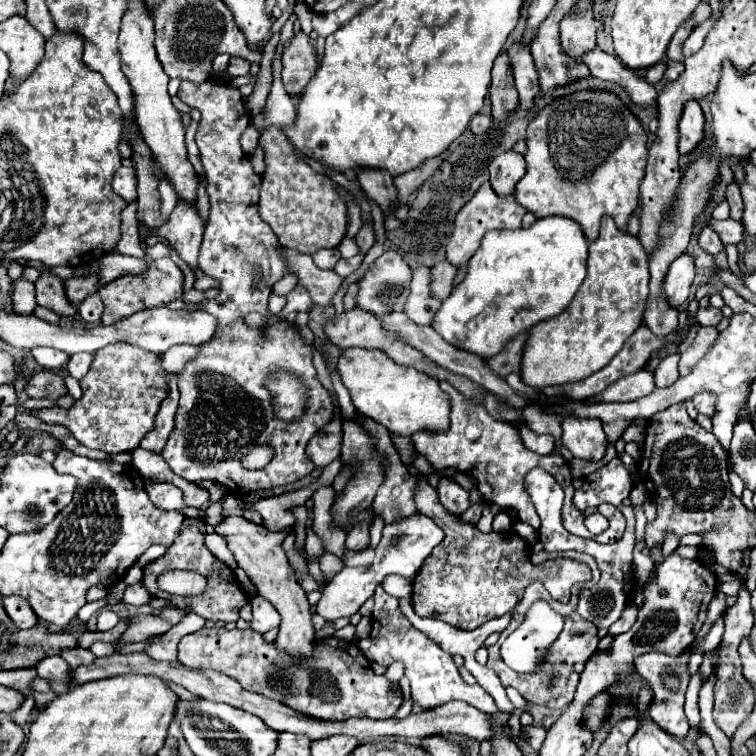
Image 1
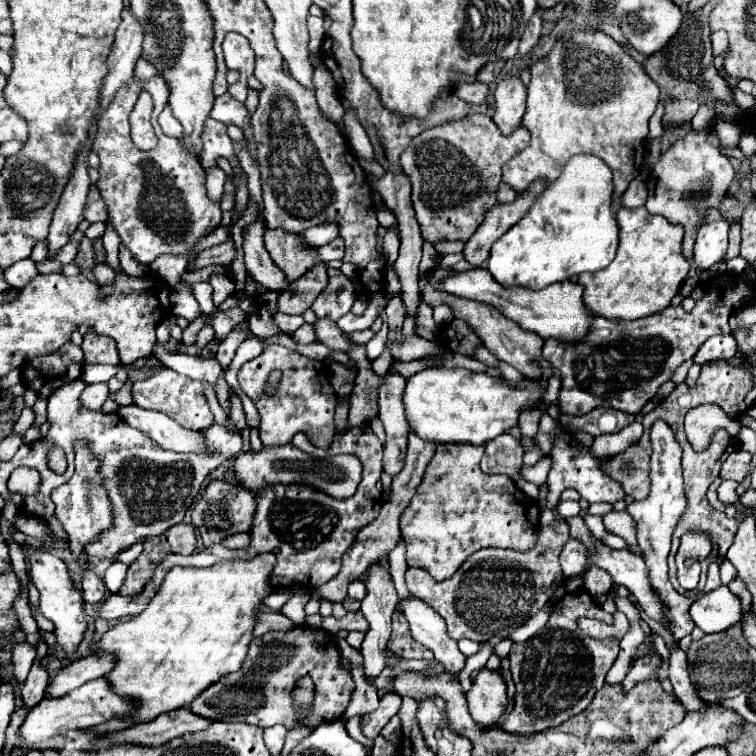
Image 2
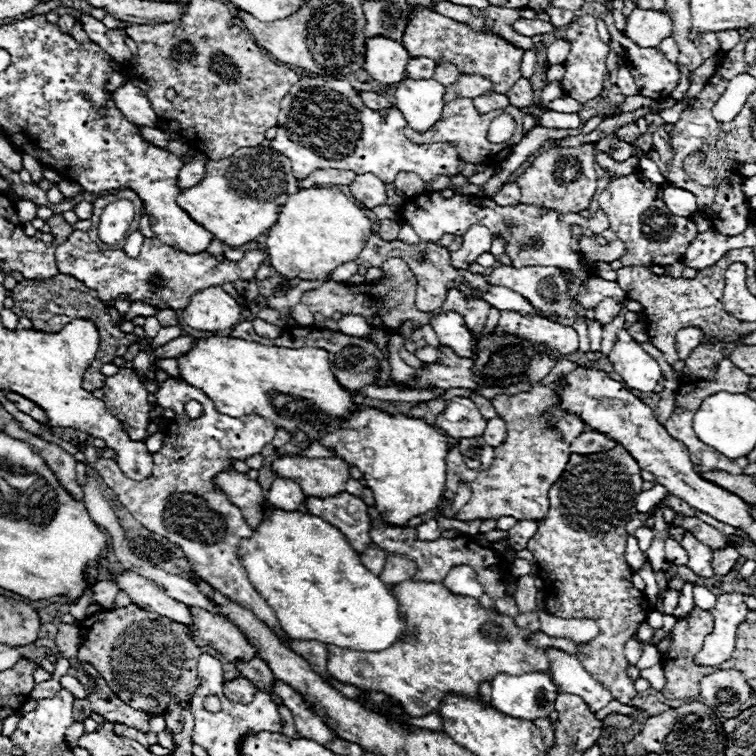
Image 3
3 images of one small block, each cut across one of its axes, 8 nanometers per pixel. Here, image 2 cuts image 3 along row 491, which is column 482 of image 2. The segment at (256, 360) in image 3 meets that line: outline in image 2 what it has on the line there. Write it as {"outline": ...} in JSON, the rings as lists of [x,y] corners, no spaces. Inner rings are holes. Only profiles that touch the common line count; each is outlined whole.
{"outline":[[[426,368],[406,382],[406,418],[410,428],[424,440],[432,440],[436,444],[458,442],[484,446],[488,440],[494,440],[496,436],[516,428],[520,414],[524,410],[534,410],[542,402],[548,376],[552,376],[552,370],[544,368],[540,380],[522,378],[518,386],[512,386],[502,378],[486,380],[486,374],[478,374],[466,368]]]}

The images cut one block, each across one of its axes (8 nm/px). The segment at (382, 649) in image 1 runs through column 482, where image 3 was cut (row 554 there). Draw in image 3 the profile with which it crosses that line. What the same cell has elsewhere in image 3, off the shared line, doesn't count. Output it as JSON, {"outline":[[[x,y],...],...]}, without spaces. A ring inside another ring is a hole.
{"outline":[[[684,536],[680,540],[680,544],[684,546],[684,550],[690,554],[690,562],[688,562],[688,568],[704,578],[710,578],[714,575],[712,569],[711,559],[712,550],[708,546],[704,546],[702,542],[698,542],[696,538],[690,538],[690,536]]]}

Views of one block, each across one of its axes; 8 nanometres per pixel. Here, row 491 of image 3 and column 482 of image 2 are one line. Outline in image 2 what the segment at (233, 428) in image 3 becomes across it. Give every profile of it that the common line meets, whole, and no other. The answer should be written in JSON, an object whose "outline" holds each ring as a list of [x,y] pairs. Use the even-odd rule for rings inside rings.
{"outline":[[[472,112],[464,116],[464,120],[452,120],[414,136],[412,144],[408,144],[400,156],[400,166],[412,184],[412,204],[424,240],[470,240],[482,224],[484,214],[498,204],[496,188],[502,180],[502,164],[518,154],[528,140],[530,132],[526,128],[520,126],[512,136],[504,136],[500,128],[496,128],[492,116],[480,112]]]}

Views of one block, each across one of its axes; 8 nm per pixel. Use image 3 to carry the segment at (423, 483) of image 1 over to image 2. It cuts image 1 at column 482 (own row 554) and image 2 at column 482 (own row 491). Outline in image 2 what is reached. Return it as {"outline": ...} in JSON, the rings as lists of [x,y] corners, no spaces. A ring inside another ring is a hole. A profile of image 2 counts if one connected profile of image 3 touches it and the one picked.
{"outline":[[[556,520],[552,526],[540,526],[536,548],[524,554],[500,548],[478,550],[450,580],[444,582],[432,580],[424,570],[408,568],[406,586],[426,604],[432,604],[432,608],[446,620],[450,638],[470,638],[476,642],[484,642],[496,634],[508,638],[528,620],[528,616],[536,614],[564,582],[564,574],[560,572],[560,552],[568,538],[568,524]]]}

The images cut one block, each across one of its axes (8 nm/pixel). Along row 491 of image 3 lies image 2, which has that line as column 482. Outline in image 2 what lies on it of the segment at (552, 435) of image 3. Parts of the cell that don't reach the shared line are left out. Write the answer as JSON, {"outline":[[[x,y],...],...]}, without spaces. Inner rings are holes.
{"outline":[[[438,444],[436,454],[430,460],[430,464],[428,464],[428,468],[424,472],[424,478],[422,478],[418,490],[416,490],[416,496],[410,500],[408,508],[400,516],[400,532],[402,532],[402,540],[406,542],[406,562],[408,562],[410,568],[426,570],[434,580],[446,580],[446,578],[454,576],[454,572],[460,568],[460,564],[468,556],[472,556],[474,552],[478,552],[482,548],[510,548],[510,550],[516,550],[516,552],[528,552],[528,548],[536,546],[536,532],[538,532],[538,522],[540,522],[540,506],[538,506],[538,502],[536,502],[536,508],[534,508],[534,500],[530,500],[522,490],[518,490],[518,486],[508,476],[502,476],[502,474],[484,474],[480,470],[480,458],[482,458],[482,454],[484,454],[484,446]]]}

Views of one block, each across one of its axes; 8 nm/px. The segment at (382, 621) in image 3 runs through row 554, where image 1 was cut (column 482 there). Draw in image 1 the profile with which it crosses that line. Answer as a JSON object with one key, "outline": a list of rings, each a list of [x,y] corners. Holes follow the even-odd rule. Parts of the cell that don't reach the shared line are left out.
{"outline":[[[562,216],[540,218],[530,228],[518,228],[516,232],[492,230],[482,238],[480,248],[470,258],[466,278],[452,288],[452,294],[438,308],[432,328],[448,344],[460,350],[476,354],[484,360],[492,358],[498,352],[502,352],[504,346],[518,334],[566,310],[578,286],[586,278],[586,258],[588,258],[588,240],[584,240],[582,228]]]}

